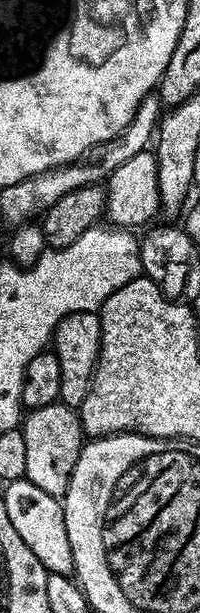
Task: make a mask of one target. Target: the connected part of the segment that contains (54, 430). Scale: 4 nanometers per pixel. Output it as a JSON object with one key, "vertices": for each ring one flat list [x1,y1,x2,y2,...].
{"vertices":[[59,401,50,405,33,407,23,416,22,430,26,437,24,478,38,485,43,492,62,497,70,485,74,465,86,442,84,426,80,423,79,414]]}

